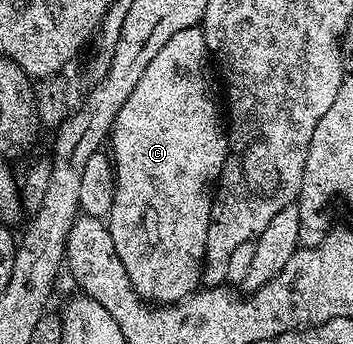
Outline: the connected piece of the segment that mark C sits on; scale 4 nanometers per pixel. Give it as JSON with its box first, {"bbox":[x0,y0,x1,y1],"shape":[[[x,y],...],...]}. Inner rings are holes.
{"bbox":[109,26,229,305],"shape":[[[202,26],[181,29],[181,33],[169,37],[169,41],[165,41],[165,45],[161,45],[161,49],[153,57],[153,61],[149,61],[145,73],[141,73],[141,81],[137,81],[133,93],[129,93],[129,101],[125,101],[125,105],[121,105],[121,109],[117,113],[115,128],[111,131],[109,151],[115,165],[115,196],[111,206],[109,226],[113,237],[113,246],[117,249],[117,257],[121,257],[121,265],[125,265],[125,273],[129,273],[129,281],[133,281],[133,289],[151,305],[179,303],[197,290],[203,278],[203,260],[207,258],[213,188],[218,184],[219,175],[223,172],[223,166],[227,160],[227,140],[229,138],[229,131],[225,126],[225,115],[221,110],[221,95],[220,92],[219,95],[215,92],[215,83],[217,87],[211,52],[205,45]]]}

